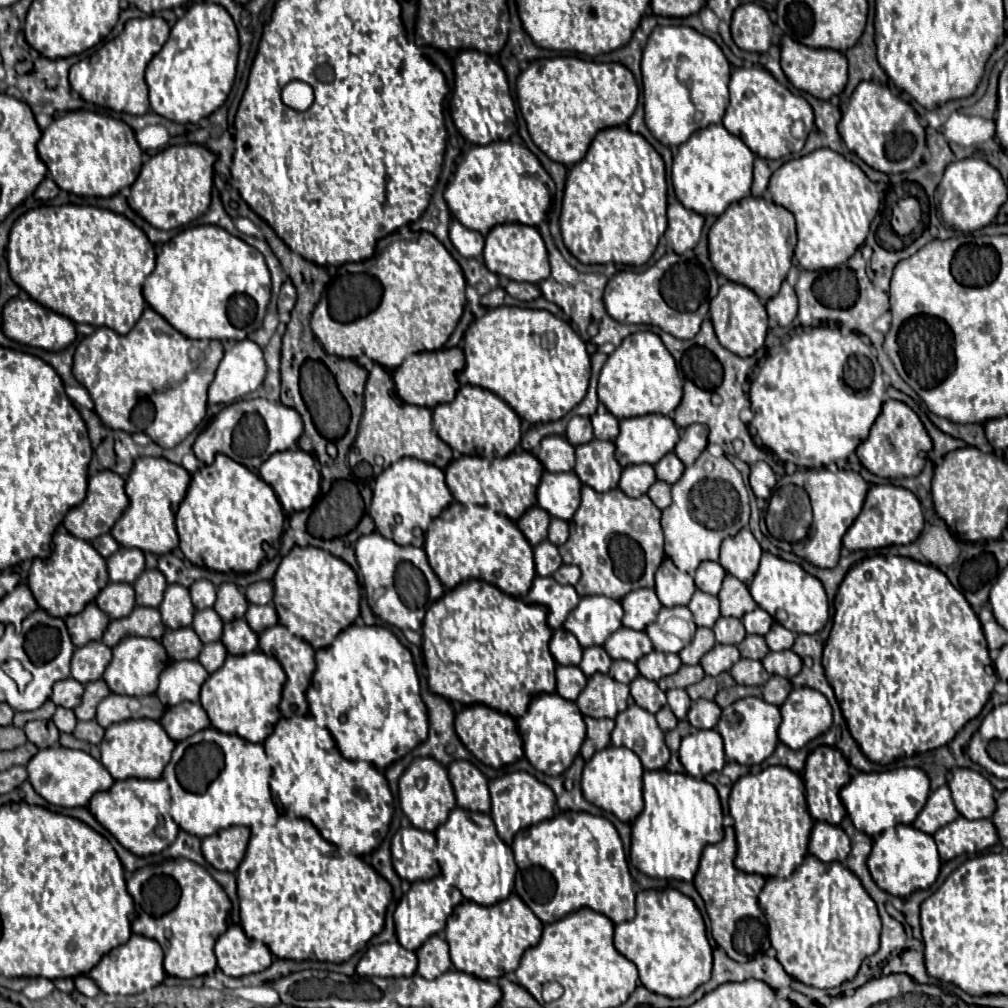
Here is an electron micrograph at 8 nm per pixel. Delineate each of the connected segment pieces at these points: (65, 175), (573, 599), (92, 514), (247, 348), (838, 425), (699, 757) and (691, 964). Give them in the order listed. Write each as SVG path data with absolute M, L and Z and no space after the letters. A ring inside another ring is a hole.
M70 110L56 116L52 124L42 130L38 154L54 182L62 190L78 196L112 196L130 186L142 166L142 150L134 130L118 118L88 110Z
M536 576L530 592L522 598L526 604L542 604L548 608L548 624L550 628L560 628L568 616L568 612L578 604L578 594L574 586L558 584L552 576Z
M102 470L102 472L98 472L96 476L90 478L88 494L86 494L84 502L70 508L62 524L70 534L74 534L74 536L78 536L82 540L94 540L96 536L110 532L110 528L122 516L126 506L128 506L128 496L124 492L124 478L118 476L112 470Z
M248 338L236 342L220 360L216 376L208 388L208 402L232 404L254 392L262 384L266 372L262 348Z
M820 326L820 328L812 328L810 332L802 332L802 334L794 334L794 336L790 336L790 340L786 340L786 342L780 346L780 350L778 350L776 354L770 354L770 356L766 358L766 362L760 366L760 372L758 372L758 376L750 382L750 392L748 392L748 394L750 394L750 408L752 408L752 412L754 412L752 426L756 428L756 434L758 434L758 438L762 440L762 444L768 446L768 448L770 448L780 460L784 460L784 462L794 462L796 466L806 466L806 468L828 466L830 462L836 462L836 460L848 458L848 456L856 450L856 446L858 446L862 440L866 440L866 436L868 436L868 432L870 432L874 420L878 418L878 414L880 414L880 410L882 410L882 404L884 404L884 400L886 400L886 392L884 392L884 390L886 390L886 382L884 382L882 368L876 370L876 364L874 364L874 372L872 372L872 376L870 376L870 384L868 384L868 386L860 384L858 388L854 388L854 386L850 386L850 384L846 384L846 380L844 380L844 368L846 368L848 360L850 360L850 358L856 358L856 356L876 358L876 356L872 354L872 350L860 340L858 334L850 332L850 334L844 336L844 334L840 332L840 328L836 328L836 326L834 326L834 328Z
M714 728L688 734L680 744L680 762L694 778L704 778L714 770L722 770L726 764L722 736Z
M676 888L640 890L636 894L636 916L614 928L614 946L636 964L640 982L650 992L684 998L710 980L712 948L708 944L702 914L694 900Z

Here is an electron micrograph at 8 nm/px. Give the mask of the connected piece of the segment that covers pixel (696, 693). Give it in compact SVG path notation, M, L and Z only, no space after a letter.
M704 676L698 684L692 684L686 688L688 696L692 700L698 700L698 698L708 698L708 700L714 700L716 692L718 692L718 682L714 676Z

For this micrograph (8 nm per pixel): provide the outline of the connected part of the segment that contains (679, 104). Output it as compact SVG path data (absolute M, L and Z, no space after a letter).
M656 26L654 32L648 36L648 44L642 54L646 126L666 146L684 144L694 130L722 122L724 110L728 106L728 82L730 82L730 62L726 60L724 52L712 38L696 32L690 26Z

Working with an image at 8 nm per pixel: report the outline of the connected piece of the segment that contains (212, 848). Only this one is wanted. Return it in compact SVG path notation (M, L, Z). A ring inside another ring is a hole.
M230 826L226 830L202 838L202 854L216 870L236 872L244 858L248 838L250 830L246 826Z

